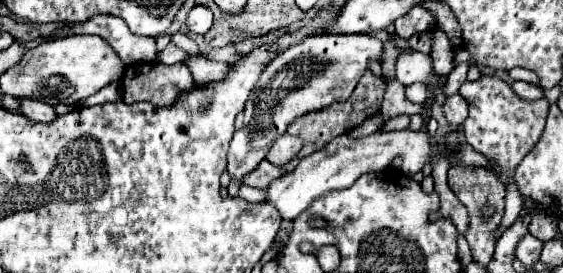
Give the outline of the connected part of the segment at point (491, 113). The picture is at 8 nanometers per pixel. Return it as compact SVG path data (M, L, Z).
M481 77L477 81L465 81L461 85L459 93L469 105L469 117L463 123L467 143L477 153L481 153L489 163L499 167L501 173L507 177L505 213L503 213L499 227L495 229L495 239L499 239L507 231L507 227L511 227L515 223L515 219L519 217L519 211L523 207L523 195L519 193L519 187L515 183L515 169L539 141L539 135L541 135L541 131L545 127L545 119L547 119L547 99L539 99L539 101L531 101L531 103L523 101L511 91L511 87L505 81L501 81L497 77Z

